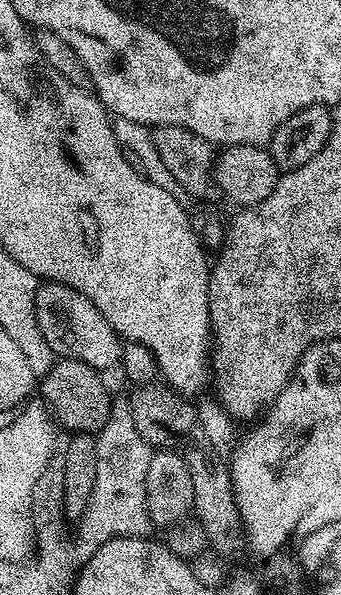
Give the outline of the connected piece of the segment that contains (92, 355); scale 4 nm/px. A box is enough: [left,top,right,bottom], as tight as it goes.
[35,281,123,372]

